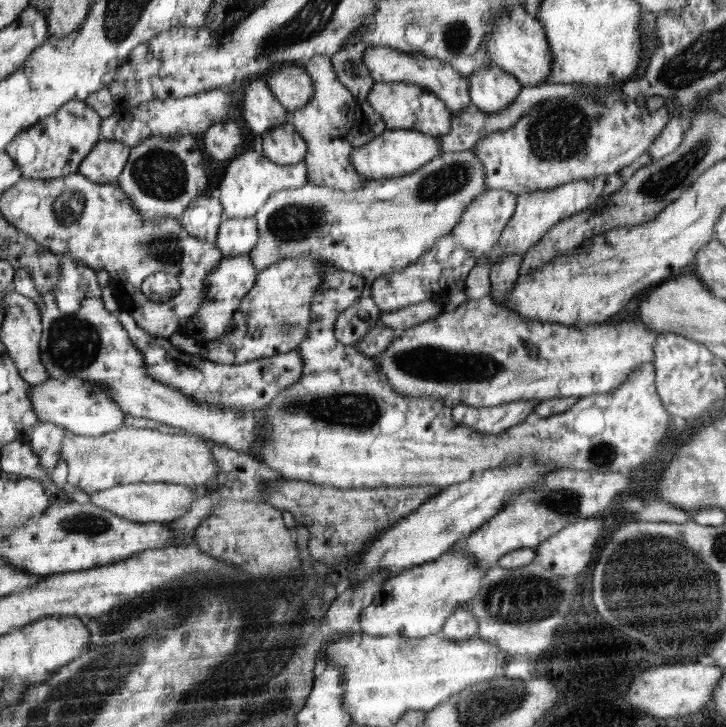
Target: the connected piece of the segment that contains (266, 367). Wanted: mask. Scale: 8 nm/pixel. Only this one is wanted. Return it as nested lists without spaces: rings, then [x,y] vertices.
[[[112,286],[103,289],[103,302],[106,309],[115,314],[128,330],[134,346],[143,352],[148,374],[160,382],[167,383],[168,386],[174,386],[176,390],[182,390],[188,398],[196,398],[196,402],[200,404],[220,404],[226,408],[232,406],[236,410],[242,410],[244,414],[257,412],[303,376],[305,363],[298,349],[240,365],[212,362],[210,359],[202,359],[198,353],[174,353],[166,337],[151,335],[135,321],[135,317],[124,308]]]

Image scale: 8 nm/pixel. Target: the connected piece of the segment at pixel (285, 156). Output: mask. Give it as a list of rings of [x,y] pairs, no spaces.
[[[291,122],[262,136],[262,152],[280,165],[296,164],[306,159],[307,144]]]

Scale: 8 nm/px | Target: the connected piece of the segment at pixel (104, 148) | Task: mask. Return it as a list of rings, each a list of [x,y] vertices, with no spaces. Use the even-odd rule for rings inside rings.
[[[101,140],[92,149],[86,160],[78,167],[78,172],[87,175],[92,182],[116,182],[130,160],[131,148],[126,143]]]

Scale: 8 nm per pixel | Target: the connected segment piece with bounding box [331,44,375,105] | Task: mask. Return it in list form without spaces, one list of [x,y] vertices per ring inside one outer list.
[[[366,44],[344,45],[340,49],[340,54],[332,55],[331,62],[339,82],[347,86],[347,90],[355,96],[360,105],[364,104],[375,83],[363,62],[366,46]]]

